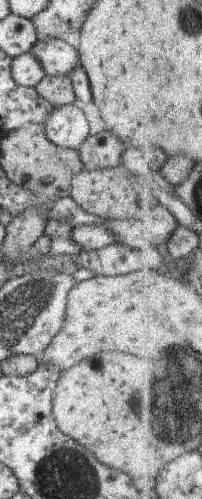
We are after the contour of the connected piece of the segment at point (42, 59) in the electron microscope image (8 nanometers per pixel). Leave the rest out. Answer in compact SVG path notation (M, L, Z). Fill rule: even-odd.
M39 37L29 51L47 76L69 75L77 65L78 51L63 39Z

